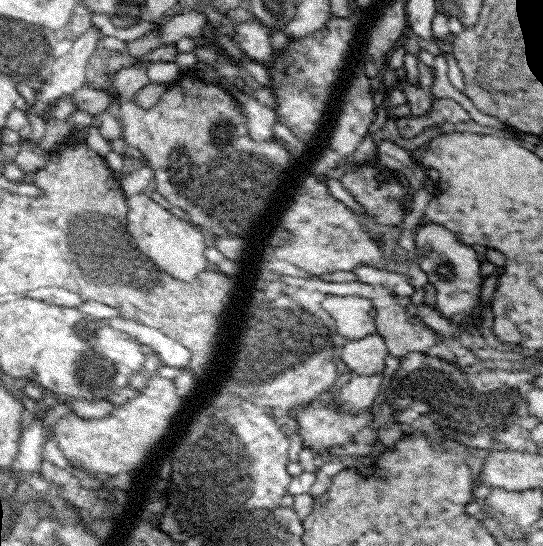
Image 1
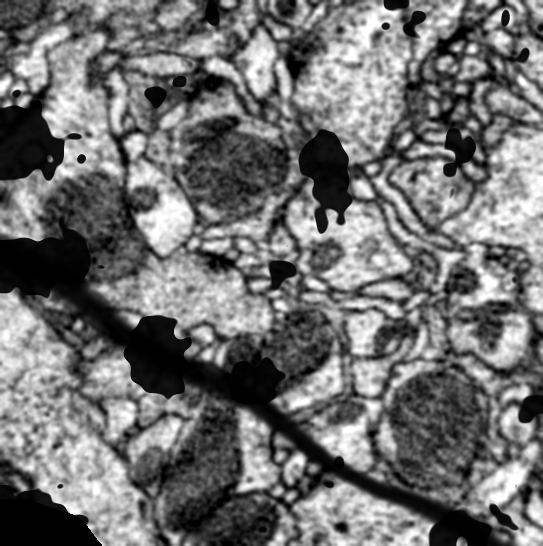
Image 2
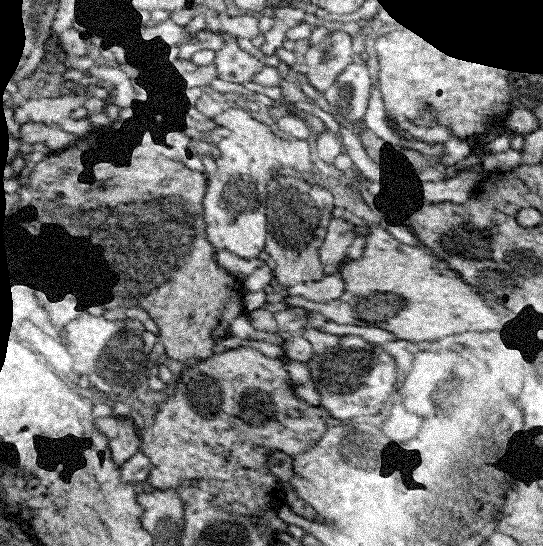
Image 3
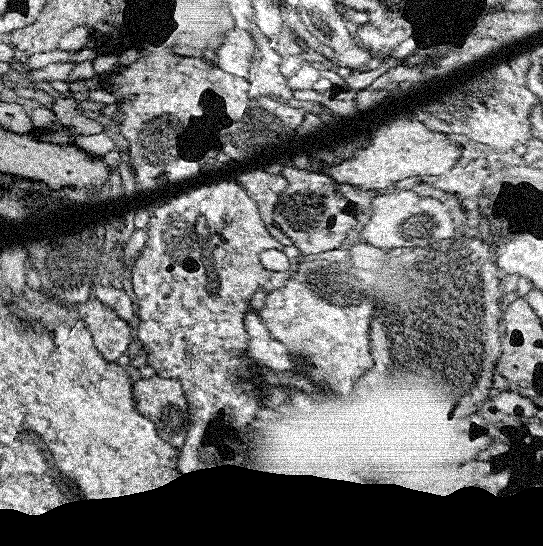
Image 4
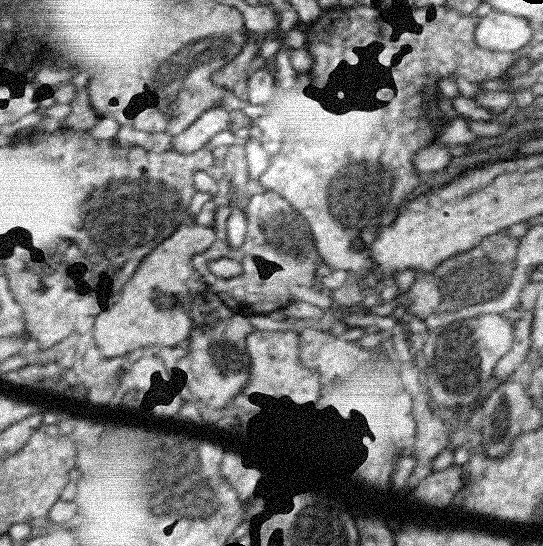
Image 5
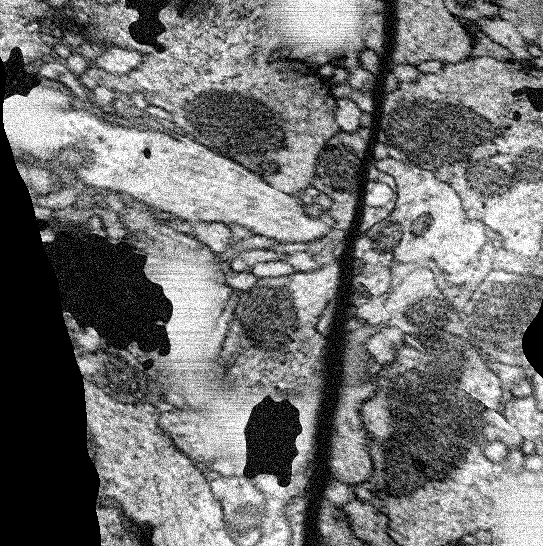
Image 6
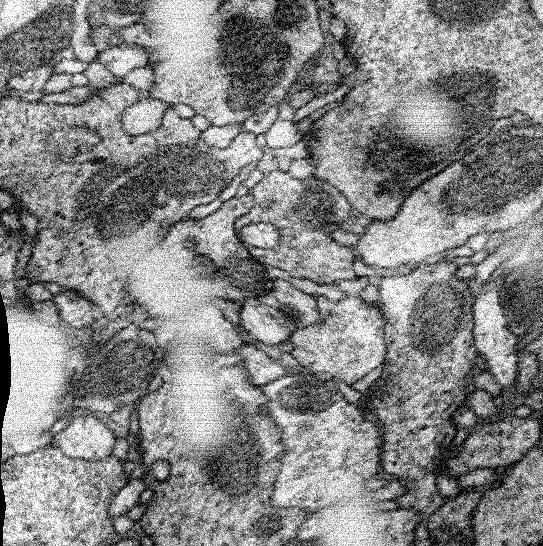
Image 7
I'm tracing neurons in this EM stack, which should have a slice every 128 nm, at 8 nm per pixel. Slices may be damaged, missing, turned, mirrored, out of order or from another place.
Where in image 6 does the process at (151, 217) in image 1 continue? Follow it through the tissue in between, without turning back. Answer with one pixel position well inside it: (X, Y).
(212, 37)

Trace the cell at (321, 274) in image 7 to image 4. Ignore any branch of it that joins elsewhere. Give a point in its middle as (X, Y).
(258, 134)

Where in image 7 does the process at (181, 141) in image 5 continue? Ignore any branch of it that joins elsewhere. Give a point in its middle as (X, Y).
(220, 137)

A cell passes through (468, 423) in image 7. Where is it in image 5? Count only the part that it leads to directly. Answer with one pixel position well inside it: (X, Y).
(402, 471)

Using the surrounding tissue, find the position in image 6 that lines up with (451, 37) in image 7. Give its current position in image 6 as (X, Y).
(200, 40)

